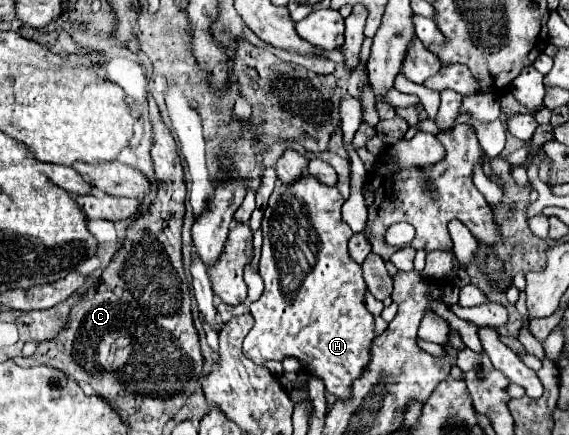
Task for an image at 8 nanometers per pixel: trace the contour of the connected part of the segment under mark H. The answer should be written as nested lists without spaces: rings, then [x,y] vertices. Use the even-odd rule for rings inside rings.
[[[307,171],[295,183],[281,185],[271,193],[261,221],[263,247],[259,275],[265,283],[265,289],[263,295],[251,303],[255,325],[245,337],[243,353],[257,365],[263,365],[269,359],[281,361],[283,357],[295,357],[307,373],[323,381],[327,393],[335,395],[339,401],[349,401],[353,381],[359,379],[369,367],[369,349],[377,335],[373,329],[373,315],[367,311],[363,301],[367,287],[361,267],[351,261],[347,251],[347,241],[351,239],[353,231],[341,217],[343,203],[345,199],[335,187],[323,185]]]

